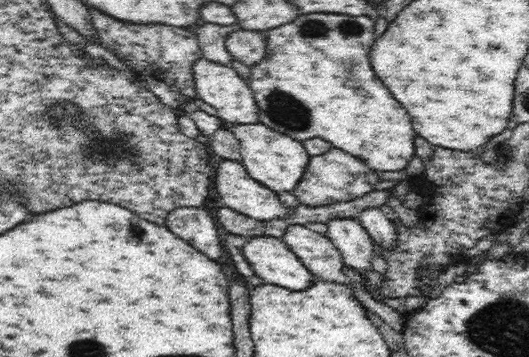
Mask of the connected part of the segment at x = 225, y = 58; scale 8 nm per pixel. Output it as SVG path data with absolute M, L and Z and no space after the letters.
M236 23L229 26L219 26L219 24L203 24L199 28L197 40L199 40L199 48L207 61L227 65L232 62L231 53L225 48L225 40L229 36L229 32L240 29Z

